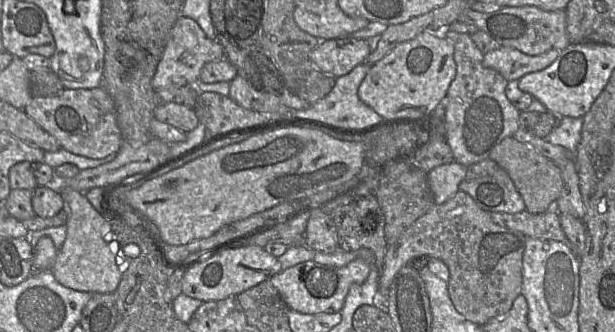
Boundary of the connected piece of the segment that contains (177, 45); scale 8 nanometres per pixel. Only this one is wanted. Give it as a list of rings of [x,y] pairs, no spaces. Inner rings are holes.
[[[180,16],[167,39],[164,52],[152,78],[155,90],[194,85],[205,64],[225,58],[225,51],[217,40],[209,39],[191,18]]]

